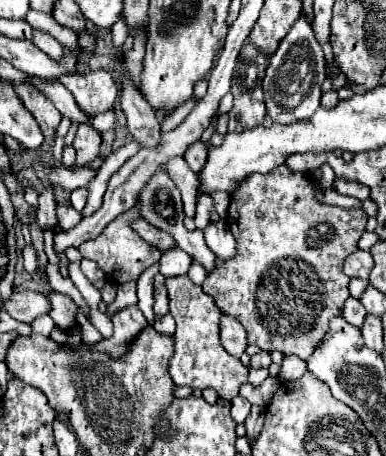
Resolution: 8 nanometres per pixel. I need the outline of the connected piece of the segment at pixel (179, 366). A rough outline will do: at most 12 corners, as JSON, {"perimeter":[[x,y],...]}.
{"perimeter":[[165,279],[177,323],[175,385],[239,395],[247,367],[217,339],[213,299]]}

